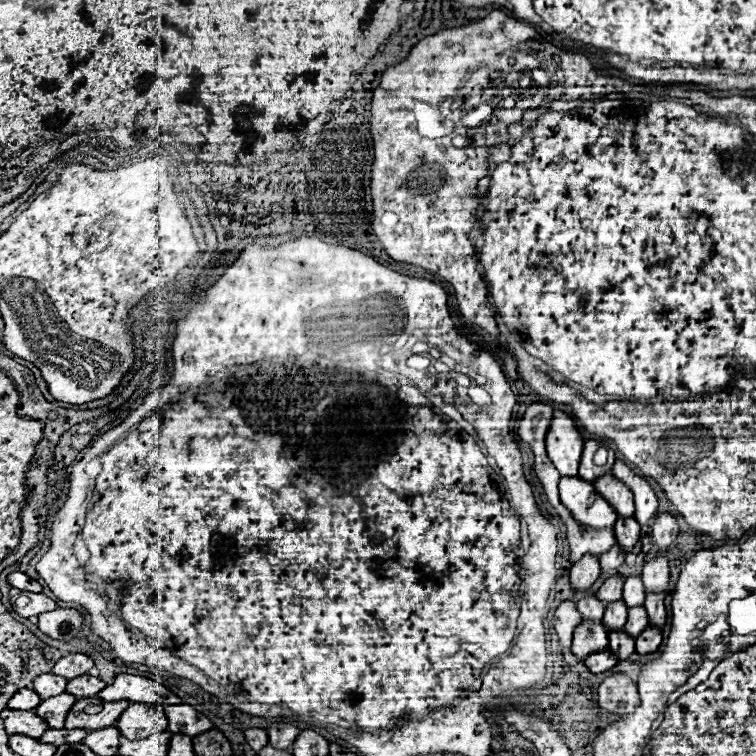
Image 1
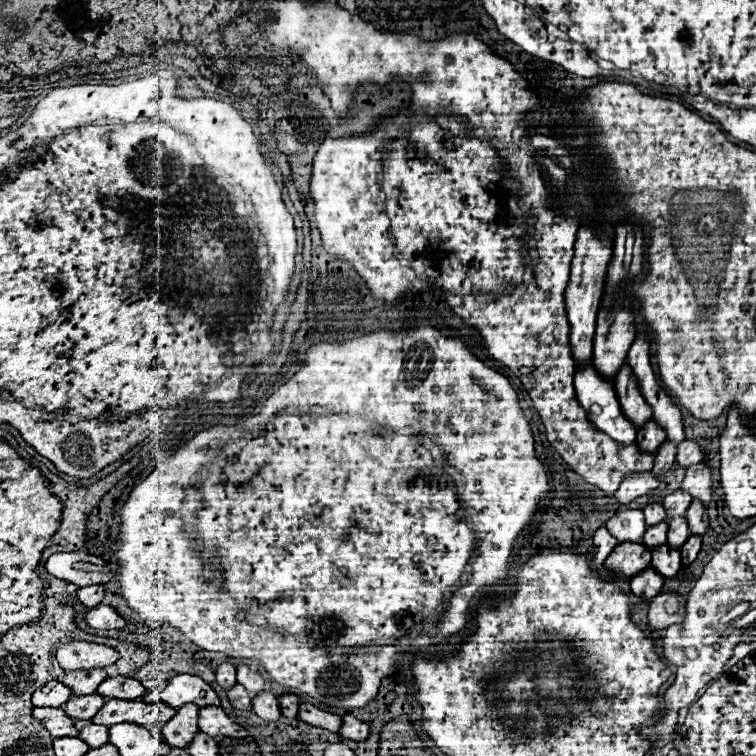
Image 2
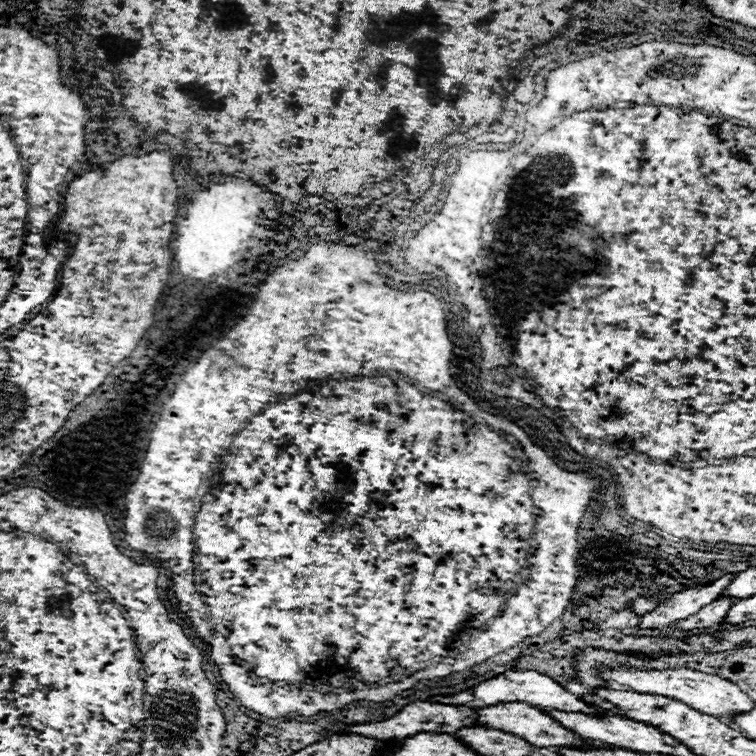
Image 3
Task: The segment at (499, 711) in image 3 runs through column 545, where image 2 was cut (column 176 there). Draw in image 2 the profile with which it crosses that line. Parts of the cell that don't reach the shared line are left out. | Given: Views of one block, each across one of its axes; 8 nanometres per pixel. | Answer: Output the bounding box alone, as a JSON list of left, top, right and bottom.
[162,704,198,748]

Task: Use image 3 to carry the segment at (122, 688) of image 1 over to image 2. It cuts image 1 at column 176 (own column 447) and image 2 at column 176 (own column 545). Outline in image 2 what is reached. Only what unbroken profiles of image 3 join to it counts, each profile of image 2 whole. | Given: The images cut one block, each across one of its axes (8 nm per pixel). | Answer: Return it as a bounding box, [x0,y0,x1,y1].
[158,674,220,708]

